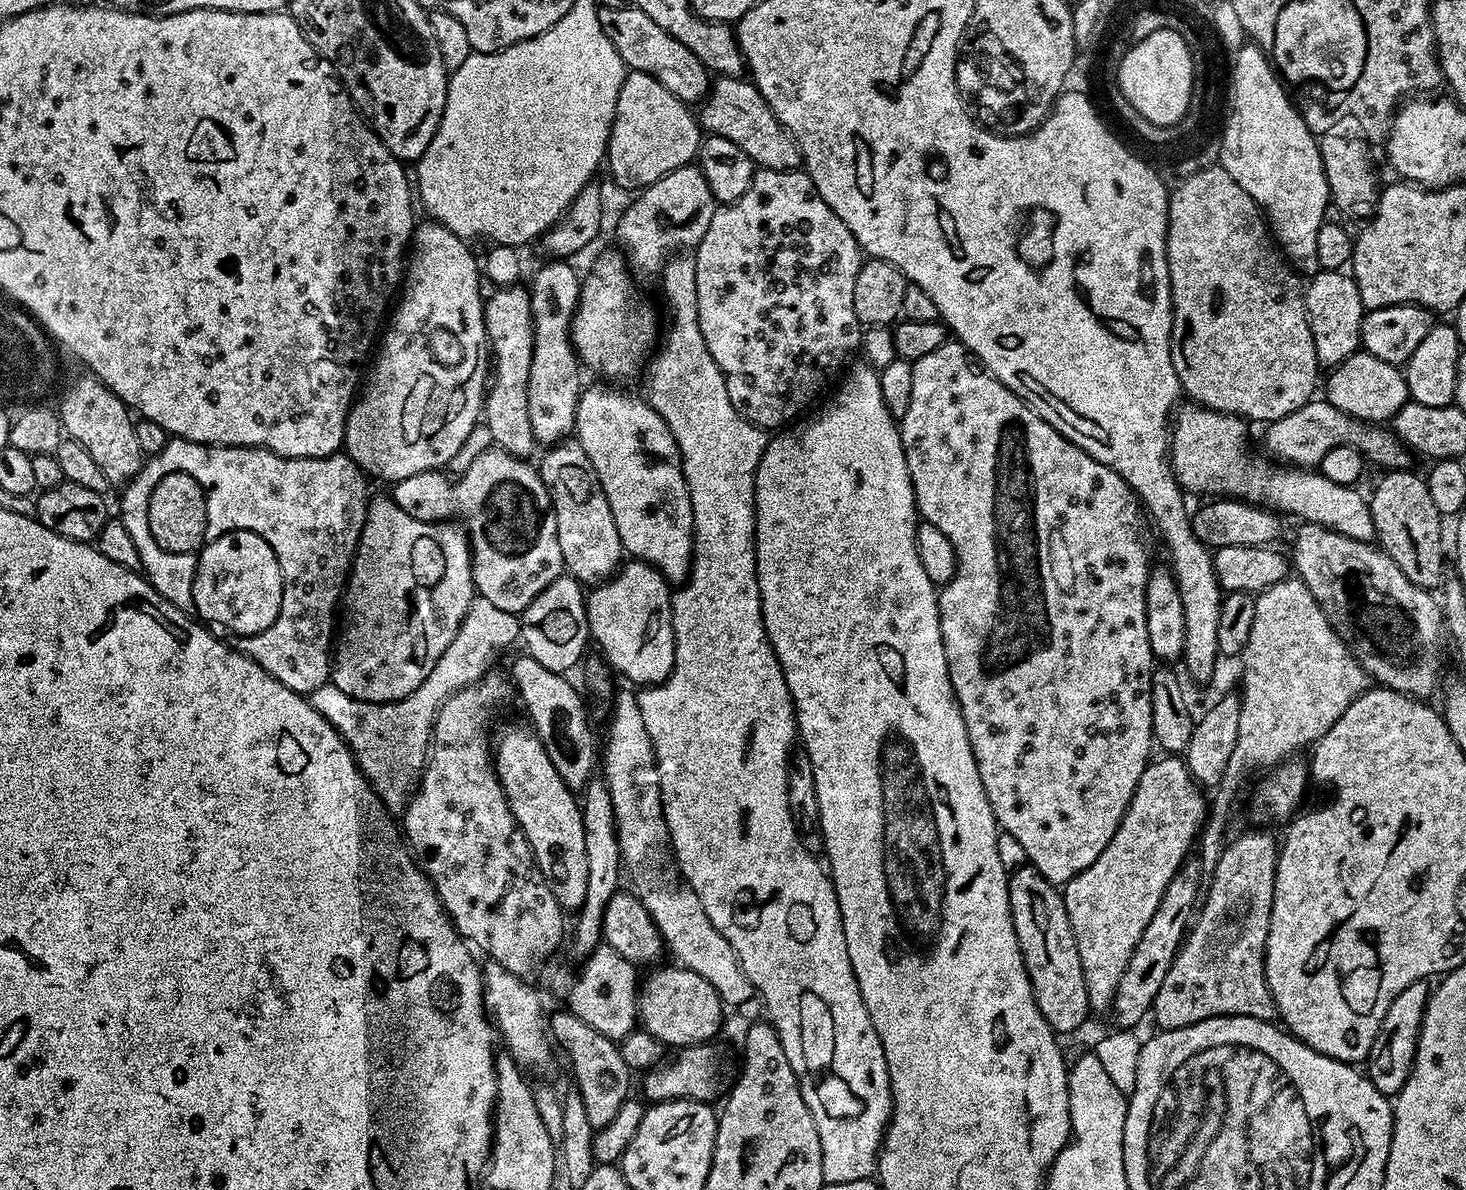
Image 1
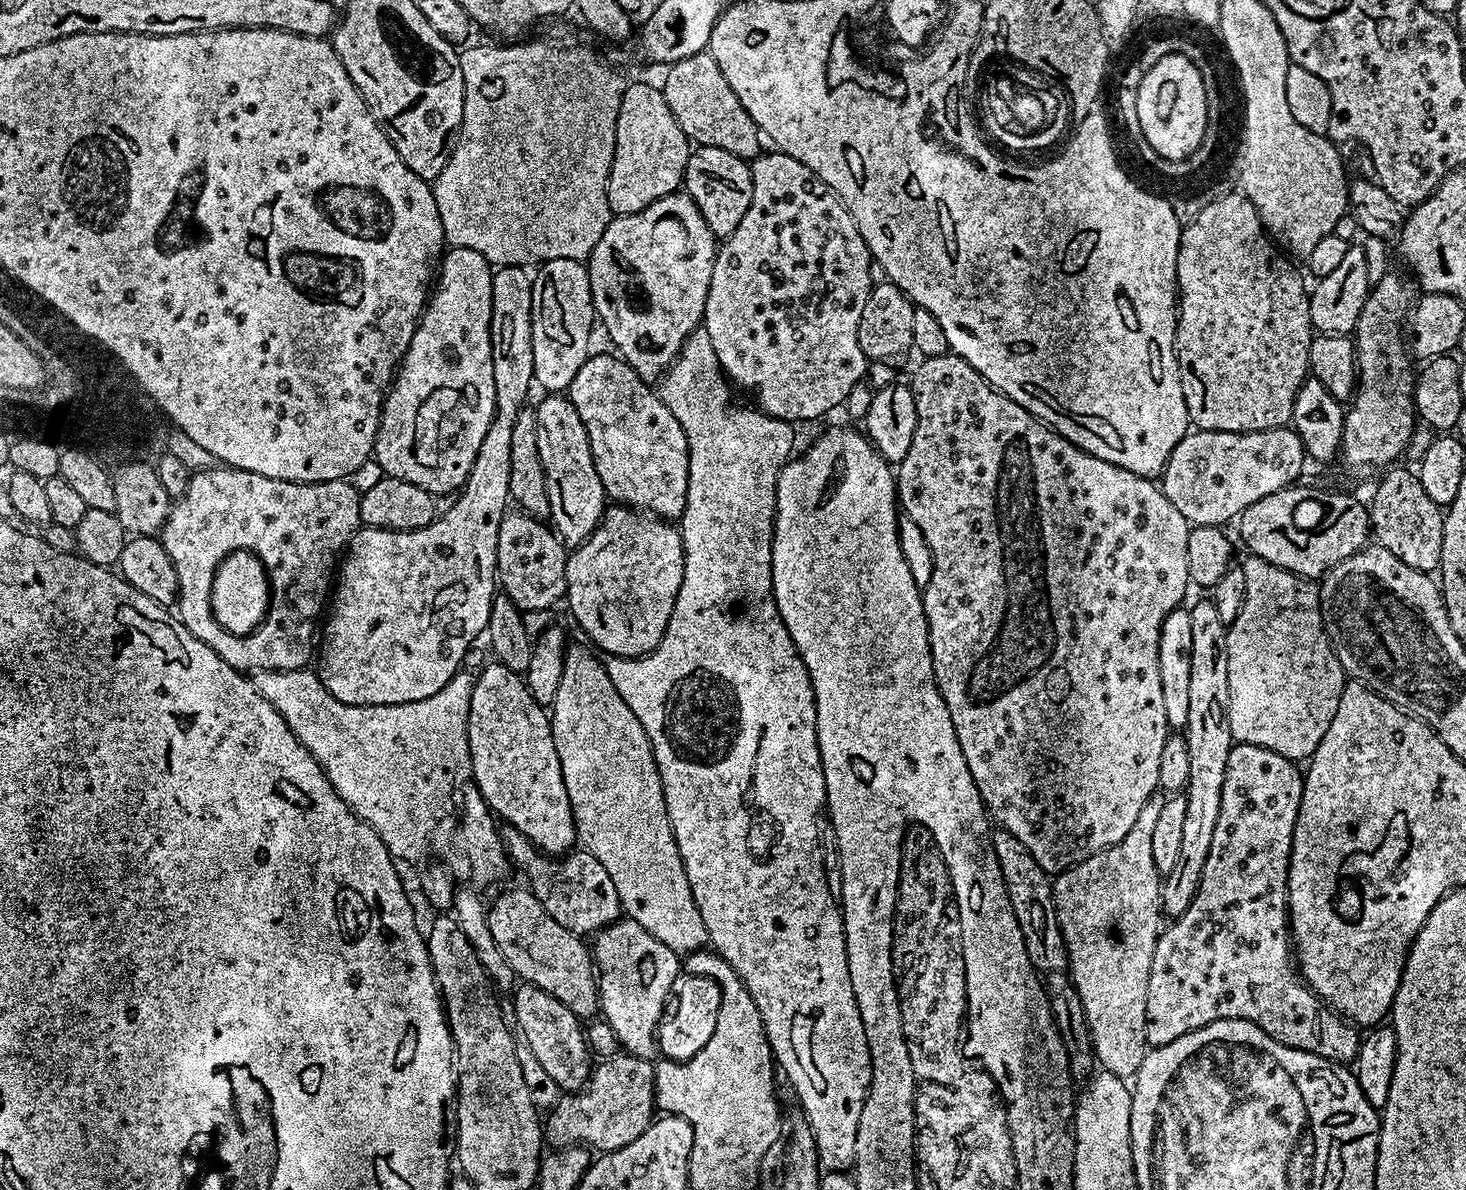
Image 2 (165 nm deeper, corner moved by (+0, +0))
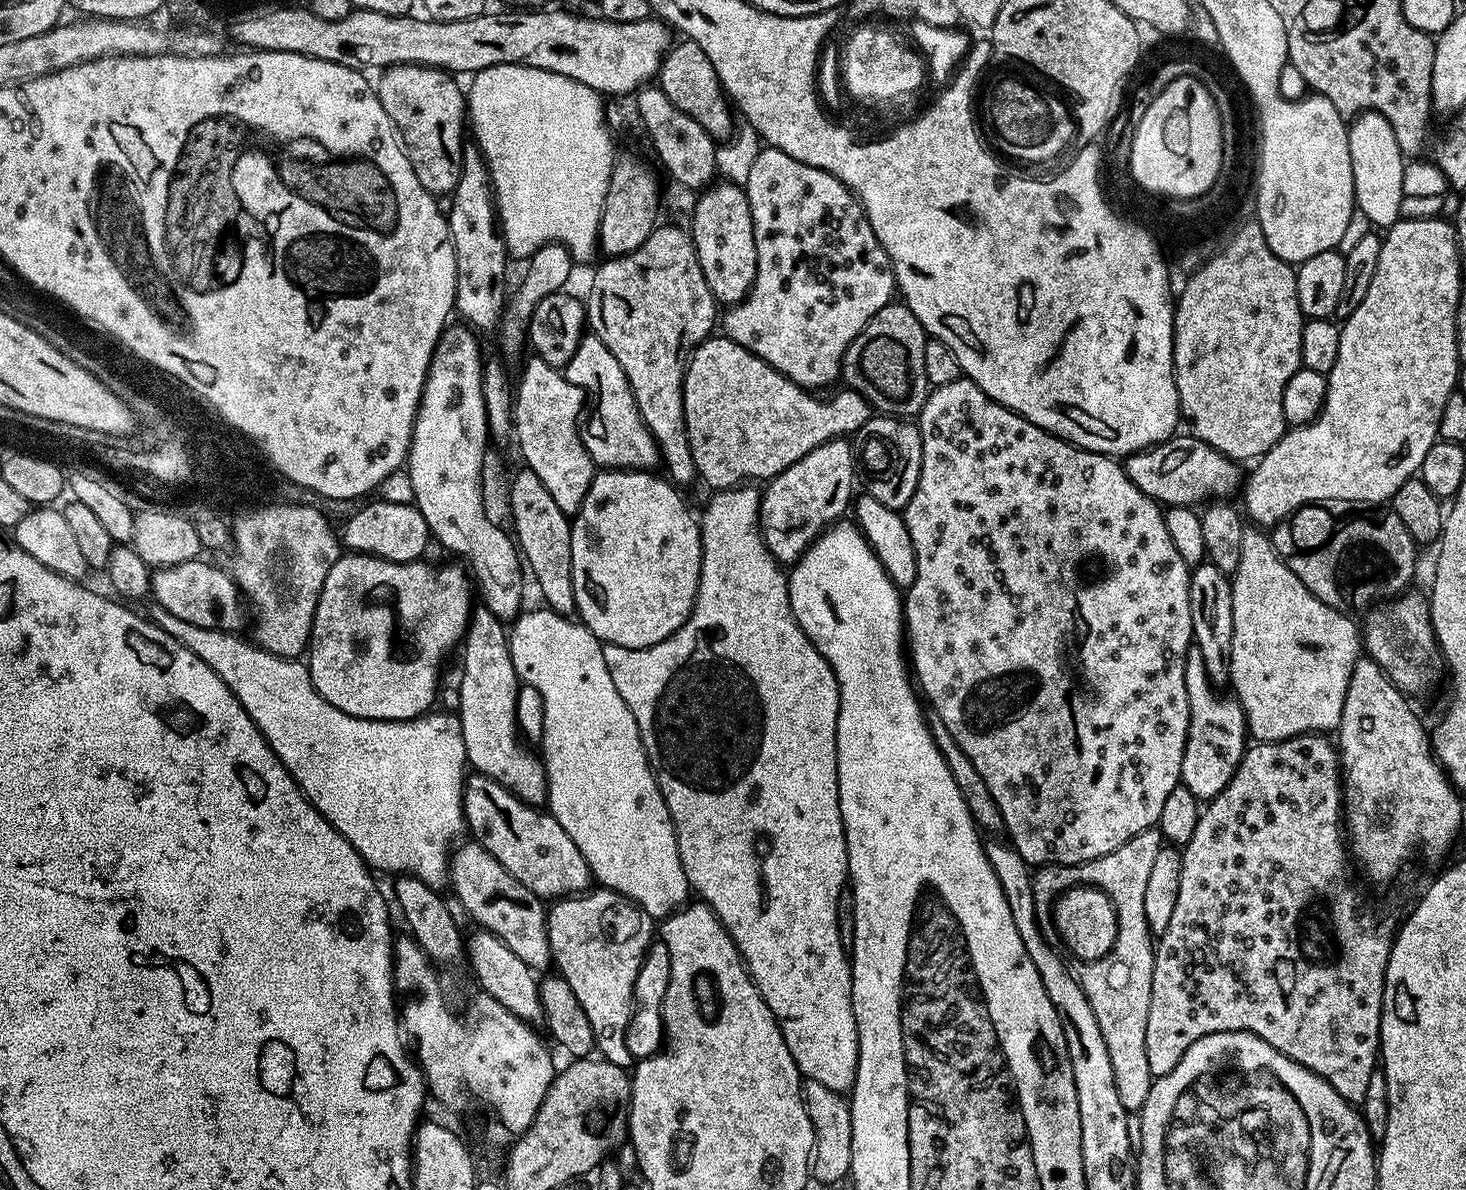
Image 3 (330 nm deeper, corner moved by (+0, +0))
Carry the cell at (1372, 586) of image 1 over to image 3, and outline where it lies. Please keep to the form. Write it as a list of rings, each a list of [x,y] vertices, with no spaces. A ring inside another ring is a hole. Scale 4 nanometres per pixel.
[[[1401,594],[1367,613],[1368,621],[1362,624],[1362,648],[1367,659],[1373,660],[1384,671],[1385,678],[1398,691],[1415,698],[1439,682],[1440,675],[1445,675],[1446,665],[1434,634],[1429,601],[1412,595]]]

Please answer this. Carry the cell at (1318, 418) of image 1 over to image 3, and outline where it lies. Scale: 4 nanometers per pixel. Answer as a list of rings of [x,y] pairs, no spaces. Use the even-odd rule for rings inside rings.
[[[1173,435],[1170,440],[1163,440],[1153,448],[1133,452],[1127,457],[1123,466],[1130,482],[1134,482],[1134,486],[1138,486],[1138,490],[1142,490],[1150,499],[1164,506],[1200,506],[1217,498],[1231,497],[1231,492],[1235,488],[1237,491],[1242,484],[1241,465],[1196,436],[1180,435]]]

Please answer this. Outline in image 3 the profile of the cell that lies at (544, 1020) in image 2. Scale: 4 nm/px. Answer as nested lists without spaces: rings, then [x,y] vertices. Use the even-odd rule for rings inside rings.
[[[476,930],[473,936],[466,940],[467,947],[472,952],[472,972],[476,975],[479,991],[490,998],[502,1002],[510,1014],[529,1022],[539,1021],[542,1017],[542,1002],[540,1001],[540,986],[537,973],[514,950],[510,950],[494,934],[483,930]]]

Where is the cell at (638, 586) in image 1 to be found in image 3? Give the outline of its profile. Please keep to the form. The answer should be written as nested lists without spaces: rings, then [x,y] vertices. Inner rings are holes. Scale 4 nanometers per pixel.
[[[600,470],[595,473],[590,482],[590,490],[586,490],[586,498],[575,516],[571,517],[572,533],[570,534],[570,562],[574,574],[575,615],[581,624],[589,628],[604,644],[622,646],[625,650],[634,648],[649,648],[674,634],[688,621],[688,615],[698,594],[700,567],[702,566],[702,542],[700,541],[700,526],[697,517],[692,517],[690,509],[684,505],[679,496],[677,485],[669,482],[663,475],[655,476],[652,470]]]

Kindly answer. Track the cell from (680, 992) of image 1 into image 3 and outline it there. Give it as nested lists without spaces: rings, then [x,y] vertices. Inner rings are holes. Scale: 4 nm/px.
[[[603,886],[593,887],[583,894],[557,899],[553,904],[556,905],[553,908],[551,905],[546,912],[548,945],[552,951],[551,963],[554,968],[556,964],[555,971],[558,975],[570,982],[570,990],[574,990],[582,1010],[586,1010],[586,1018],[594,1029],[596,1052],[614,1066],[631,1069],[634,1059],[632,1060],[632,1052],[628,1049],[628,1040],[624,1035],[630,1032],[634,978],[638,978],[642,958],[654,939],[653,917],[644,913],[633,900],[622,893]]]

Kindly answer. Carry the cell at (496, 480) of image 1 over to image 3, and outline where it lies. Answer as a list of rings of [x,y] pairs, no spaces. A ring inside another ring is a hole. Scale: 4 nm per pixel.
[[[376,500],[353,511],[343,524],[342,544],[347,551],[363,552],[365,556],[377,556],[390,562],[421,559],[430,539],[426,518],[412,502],[403,504],[400,500]]]

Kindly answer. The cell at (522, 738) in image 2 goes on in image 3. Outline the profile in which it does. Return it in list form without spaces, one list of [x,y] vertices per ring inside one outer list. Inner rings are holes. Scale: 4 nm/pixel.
[[[483,606],[473,607],[468,622],[468,631],[464,634],[462,649],[464,648],[464,673],[460,676],[460,707],[458,715],[462,726],[462,738],[466,746],[468,764],[479,775],[488,776],[498,782],[503,788],[509,788],[519,800],[525,800],[533,806],[540,806],[548,798],[548,775],[544,769],[543,759],[531,752],[525,741],[518,735],[516,726],[516,699],[521,690],[521,683],[516,679],[514,662],[510,658],[508,649],[508,632],[505,621],[490,614],[490,610]]]

